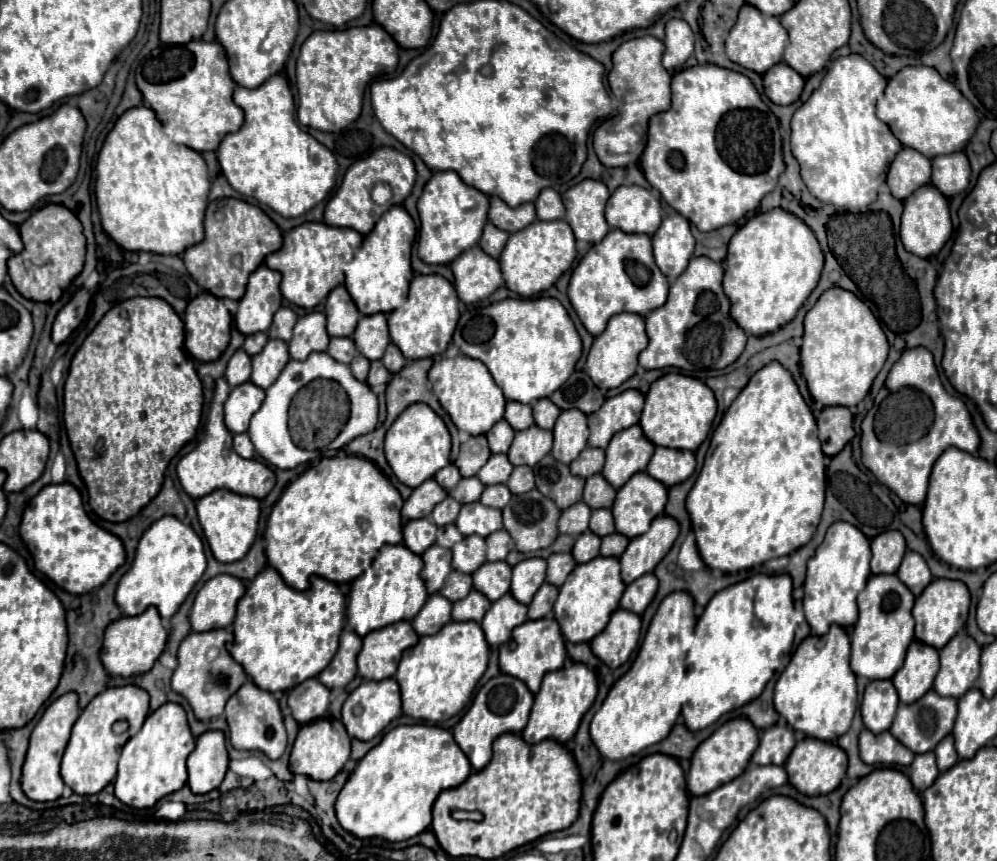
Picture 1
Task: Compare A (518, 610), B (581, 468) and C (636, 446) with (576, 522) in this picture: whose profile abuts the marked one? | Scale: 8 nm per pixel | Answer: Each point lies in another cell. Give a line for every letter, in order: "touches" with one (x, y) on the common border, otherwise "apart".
A: apart
B: apart
C: apart

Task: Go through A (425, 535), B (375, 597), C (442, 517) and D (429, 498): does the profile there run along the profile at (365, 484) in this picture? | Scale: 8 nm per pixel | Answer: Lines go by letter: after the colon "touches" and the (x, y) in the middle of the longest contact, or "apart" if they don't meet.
A: touches (402, 531)
B: touches (380, 548)
C: apart
D: touches (401, 510)

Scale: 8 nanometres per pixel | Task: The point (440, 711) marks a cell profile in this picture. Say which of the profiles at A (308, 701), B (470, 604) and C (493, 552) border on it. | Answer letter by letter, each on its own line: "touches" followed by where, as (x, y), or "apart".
A: apart
B: touches (465, 620)
C: apart

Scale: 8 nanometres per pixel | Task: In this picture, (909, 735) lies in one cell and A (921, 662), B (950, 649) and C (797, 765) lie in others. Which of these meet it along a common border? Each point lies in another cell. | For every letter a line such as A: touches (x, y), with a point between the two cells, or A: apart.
A: touches (917, 698)
B: touches (942, 695)
C: apart

